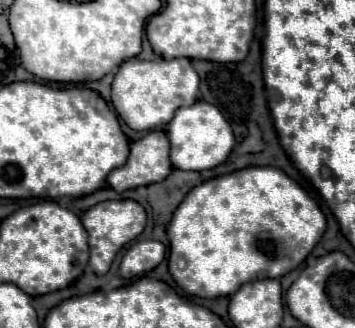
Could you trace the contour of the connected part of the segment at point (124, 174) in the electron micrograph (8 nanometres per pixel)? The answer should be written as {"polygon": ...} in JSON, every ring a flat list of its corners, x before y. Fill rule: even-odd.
{"polygon":[[150,131,142,139,130,143,130,157,126,165,114,169,106,181,118,193,164,181,172,171,168,153,170,143,166,133]]}

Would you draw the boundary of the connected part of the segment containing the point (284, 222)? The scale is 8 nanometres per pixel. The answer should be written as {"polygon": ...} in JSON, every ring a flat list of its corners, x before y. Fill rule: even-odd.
{"polygon":[[246,167,246,169,240,169,240,171,234,171,234,173,228,173,228,175,220,175,220,177,214,177,210,181,204,181,200,185,196,185,186,197,184,201,176,207,170,223,168,223,168,239,170,239,170,257,168,257,168,271,172,275,172,279,176,281,178,287,182,287,186,293,190,295,196,295,196,297,204,297,204,299,214,299,214,297,224,297,224,295,232,295,240,289,240,285,248,283,248,281,254,281,254,279,266,279,266,277,282,277,286,273,290,273,292,269,296,269,306,257,308,253,314,249,314,245,320,241,322,233,326,229,326,217,324,213,320,211,320,207,316,205,316,201,296,183,292,181,284,171,280,169,274,169,274,167]]}

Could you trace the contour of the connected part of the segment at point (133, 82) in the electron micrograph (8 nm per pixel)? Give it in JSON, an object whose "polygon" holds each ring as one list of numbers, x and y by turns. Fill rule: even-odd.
{"polygon":[[134,57,120,65,112,81,112,103,124,123,134,131,158,129,174,117,178,107,192,105,194,101,198,101,198,73,186,57,170,61,142,61]]}

